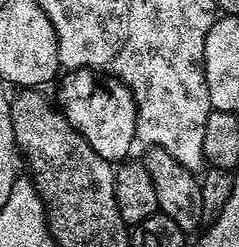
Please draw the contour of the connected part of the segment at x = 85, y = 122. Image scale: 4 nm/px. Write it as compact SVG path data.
M85 69L63 73L57 86L56 102L62 115L72 128L76 128L76 132L80 132L80 136L84 136L84 140L88 140L88 144L92 144L96 152L100 152L100 156L104 156L104 160L118 164L131 157L130 149L136 146L138 105L125 84L116 78Z

